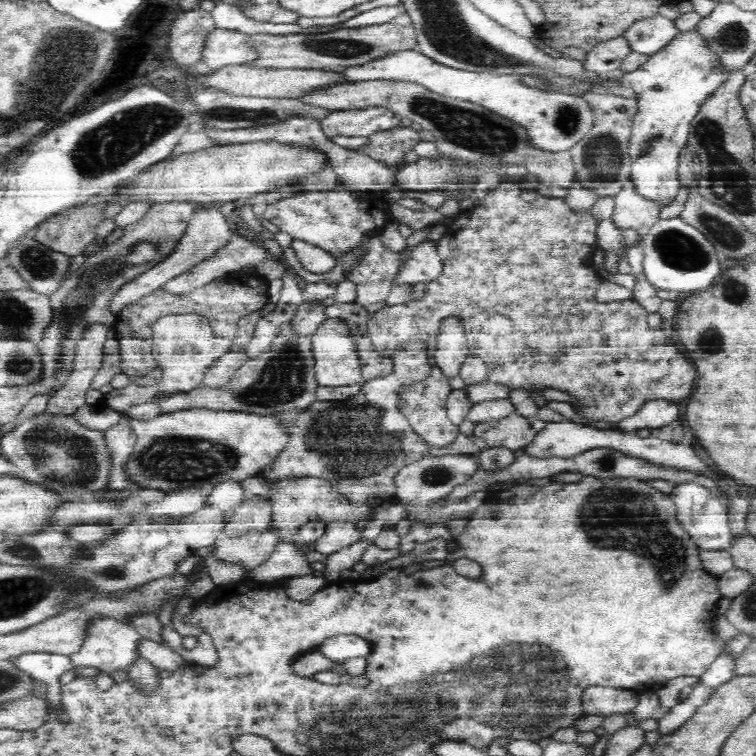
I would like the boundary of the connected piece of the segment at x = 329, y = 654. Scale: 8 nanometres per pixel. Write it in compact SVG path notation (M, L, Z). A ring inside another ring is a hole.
M339 634L321 640L314 648L314 651L324 656L324 658L338 663L354 655L364 655L366 657L369 648L367 642L364 642L359 636Z

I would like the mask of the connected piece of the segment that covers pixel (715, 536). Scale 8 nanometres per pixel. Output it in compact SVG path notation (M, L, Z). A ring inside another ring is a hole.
M686 479L675 484L671 495L680 525L686 530L699 550L704 552L730 552L730 548L733 546L733 537L730 526L728 526L729 522L724 505L717 493L714 493L710 487L702 485L702 483Z

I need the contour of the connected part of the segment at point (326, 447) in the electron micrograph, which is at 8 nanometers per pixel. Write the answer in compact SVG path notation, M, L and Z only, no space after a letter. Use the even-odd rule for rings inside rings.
M407 343L402 352L394 356L392 374L365 380L361 384L362 390L356 396L338 402L317 401L304 410L302 414L285 418L284 421L286 421L286 425L290 429L290 439L280 456L276 458L272 465L263 470L265 473L270 472L267 477L279 479L285 476L304 475L326 479L350 501L377 510L386 506L388 500L394 496L396 492L394 477L403 466L430 455L470 455L473 452L486 449L487 444L481 438L473 434L468 436L468 434L462 434L462 432L459 432L452 442L443 445L430 443L418 431L414 431L412 425L398 412L398 397L395 392L401 387L401 384L416 379L422 380L433 371L423 348L424 346L420 345L420 343Z

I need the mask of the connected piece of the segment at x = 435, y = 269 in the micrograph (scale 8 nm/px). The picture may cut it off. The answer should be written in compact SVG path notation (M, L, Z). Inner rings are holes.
M424 241L414 250L410 260L406 262L406 268L394 275L394 285L404 282L431 283L442 274L444 261L439 254L439 245L429 241Z

